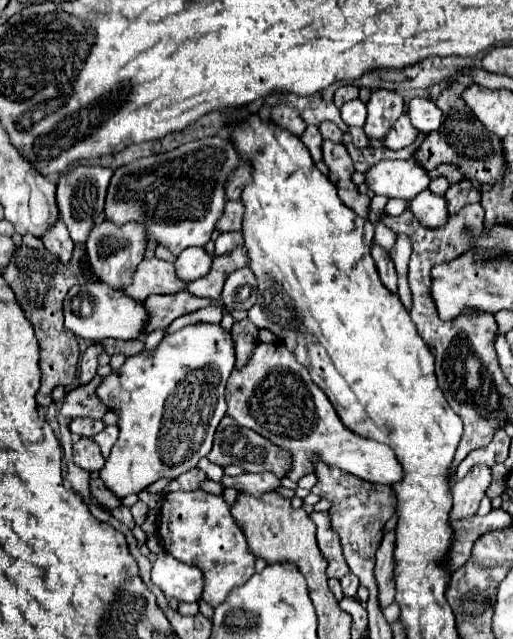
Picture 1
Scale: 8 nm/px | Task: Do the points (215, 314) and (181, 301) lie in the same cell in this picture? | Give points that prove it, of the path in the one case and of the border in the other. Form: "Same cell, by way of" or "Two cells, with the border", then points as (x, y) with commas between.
Two cells, with the border (166, 328), (176, 318), (197, 312), (198, 310), (207, 308), (208, 306), (217, 305)

